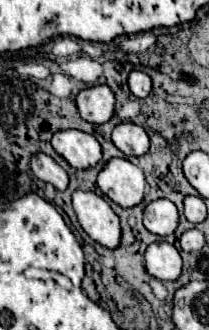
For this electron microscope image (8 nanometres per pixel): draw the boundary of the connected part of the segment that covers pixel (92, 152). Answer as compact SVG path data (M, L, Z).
M61 130L53 136L51 144L55 152L77 170L93 168L103 158L101 144L81 130Z

